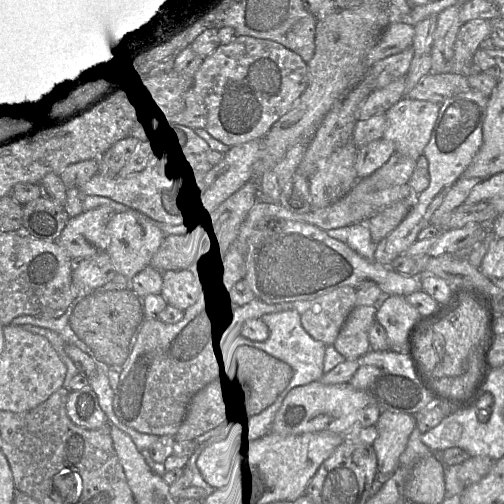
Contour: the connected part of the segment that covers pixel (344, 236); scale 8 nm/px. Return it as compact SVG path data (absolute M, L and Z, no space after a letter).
M356 224L326 232L330 238L343 242L366 260L374 260L377 244L373 242L366 224Z

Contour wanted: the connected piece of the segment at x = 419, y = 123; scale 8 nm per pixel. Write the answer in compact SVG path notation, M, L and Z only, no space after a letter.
M403 97L384 113L386 127L383 138L395 145L395 152L399 152L417 161L422 156L430 140L440 107L440 104L434 102L412 100Z

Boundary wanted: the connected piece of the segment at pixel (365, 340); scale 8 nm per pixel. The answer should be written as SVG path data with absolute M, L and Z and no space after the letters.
M356 306L347 317L332 344L346 360L359 359L370 350L368 333L375 313L375 306Z

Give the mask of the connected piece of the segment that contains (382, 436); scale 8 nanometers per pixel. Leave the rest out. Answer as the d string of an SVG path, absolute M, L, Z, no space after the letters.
M383 411L375 426L378 435L372 446L377 458L377 475L372 484L372 495L398 468L399 458L406 449L416 422L413 415Z

